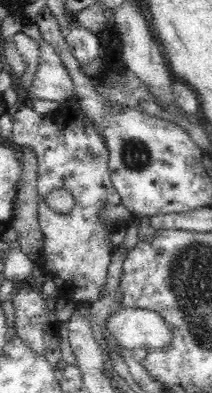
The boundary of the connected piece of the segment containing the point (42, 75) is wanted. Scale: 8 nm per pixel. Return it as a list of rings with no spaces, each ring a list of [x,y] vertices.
[[[23,24],[21,32],[39,45],[38,67],[29,87],[30,98],[57,101],[60,105],[75,97],[74,84],[60,55],[42,37],[37,24]]]

